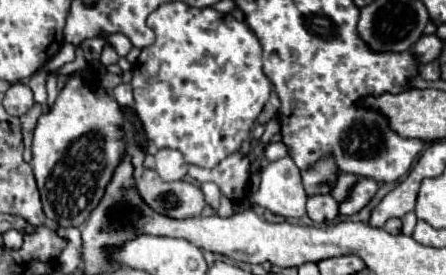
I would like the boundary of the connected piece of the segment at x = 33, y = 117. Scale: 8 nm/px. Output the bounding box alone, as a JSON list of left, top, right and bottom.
[20,103,44,147]

